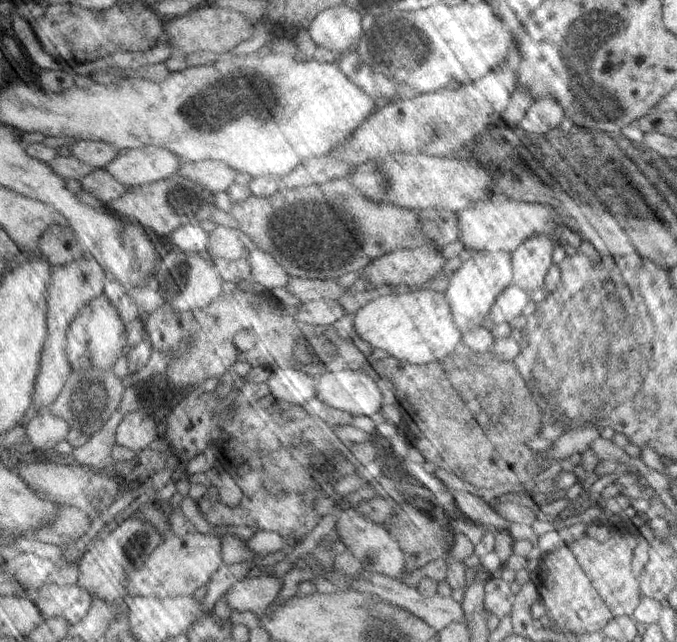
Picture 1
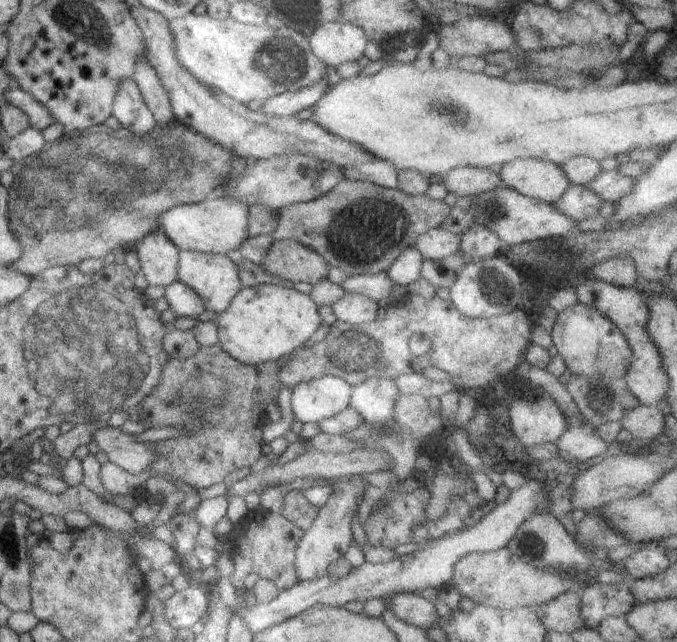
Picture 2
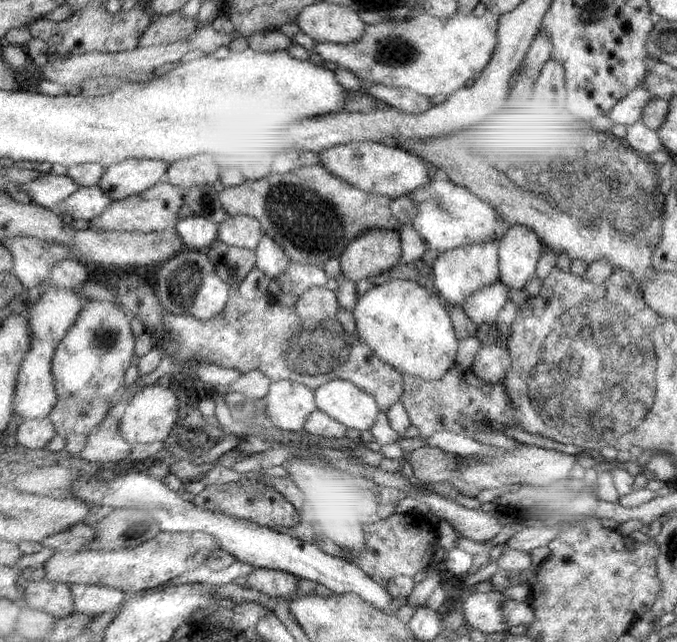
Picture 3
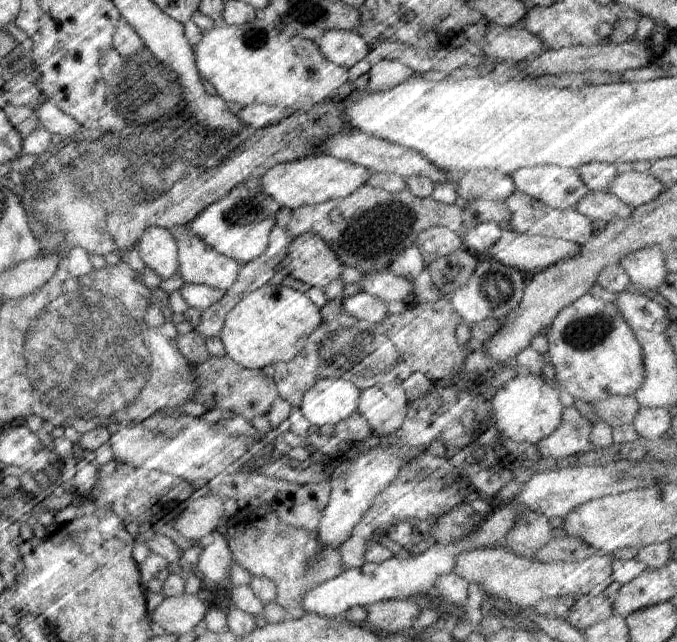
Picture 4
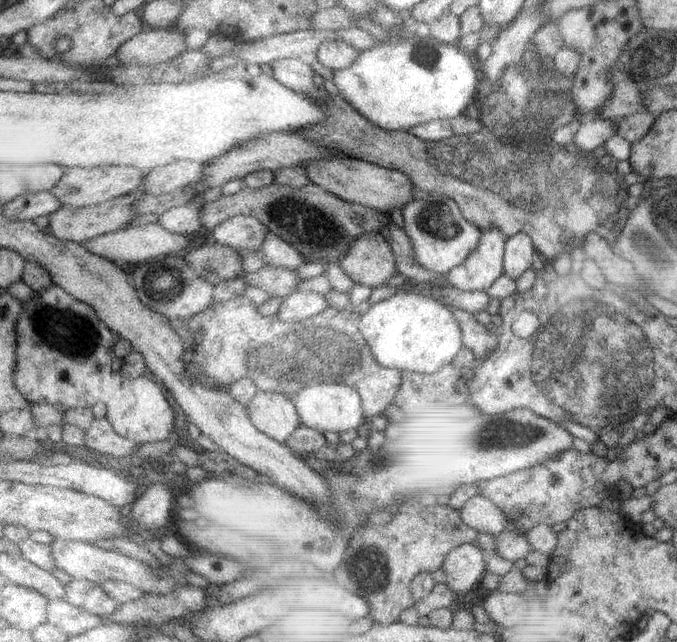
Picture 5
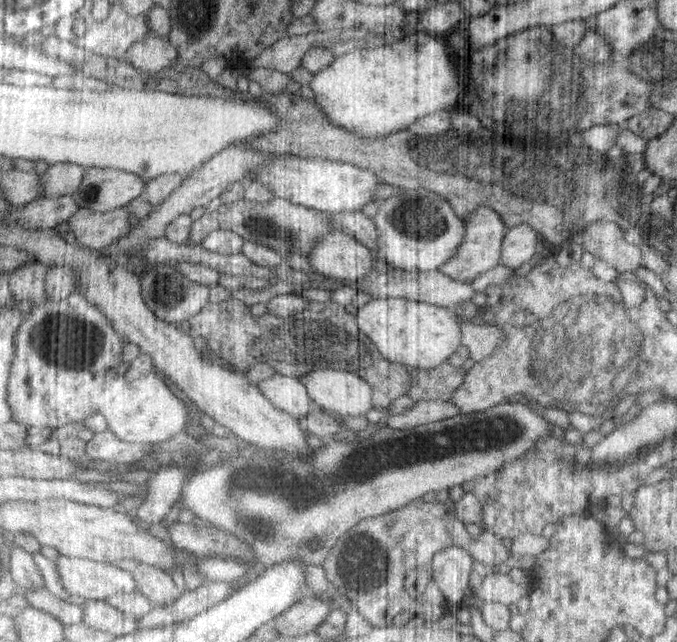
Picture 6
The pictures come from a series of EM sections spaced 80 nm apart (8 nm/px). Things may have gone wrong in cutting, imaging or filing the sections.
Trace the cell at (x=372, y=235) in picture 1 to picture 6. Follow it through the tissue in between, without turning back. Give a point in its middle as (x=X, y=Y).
(x=283, y=225)

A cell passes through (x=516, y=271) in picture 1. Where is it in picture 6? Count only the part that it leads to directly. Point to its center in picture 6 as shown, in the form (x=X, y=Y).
(x=520, y=245)

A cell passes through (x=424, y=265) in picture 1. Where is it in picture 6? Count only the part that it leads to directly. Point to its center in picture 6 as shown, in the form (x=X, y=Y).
(x=341, y=258)

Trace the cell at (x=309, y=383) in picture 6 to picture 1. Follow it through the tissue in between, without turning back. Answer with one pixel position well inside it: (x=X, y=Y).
(x=353, y=391)

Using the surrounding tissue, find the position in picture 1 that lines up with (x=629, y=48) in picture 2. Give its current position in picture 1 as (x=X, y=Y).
(x=28, y=46)

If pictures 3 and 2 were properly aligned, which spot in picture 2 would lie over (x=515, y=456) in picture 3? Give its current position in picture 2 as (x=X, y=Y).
(x=161, y=438)

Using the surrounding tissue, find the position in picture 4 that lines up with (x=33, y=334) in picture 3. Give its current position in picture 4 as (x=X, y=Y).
(x=655, y=327)

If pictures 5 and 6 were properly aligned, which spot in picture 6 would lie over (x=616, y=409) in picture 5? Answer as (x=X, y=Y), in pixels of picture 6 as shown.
(x=599, y=400)

